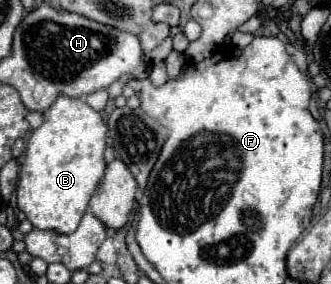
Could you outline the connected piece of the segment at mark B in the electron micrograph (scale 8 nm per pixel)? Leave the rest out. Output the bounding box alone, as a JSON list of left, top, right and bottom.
[16,96,107,234]

